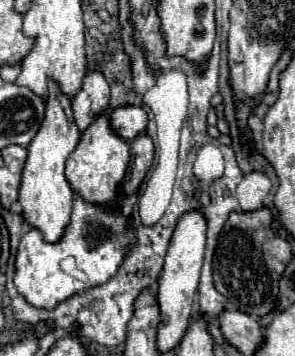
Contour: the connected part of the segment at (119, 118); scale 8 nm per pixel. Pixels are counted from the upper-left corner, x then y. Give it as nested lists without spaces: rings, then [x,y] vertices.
[[[121,106],[115,112],[111,112],[111,124],[121,138],[133,140],[135,136],[145,132],[147,112],[141,106]]]

